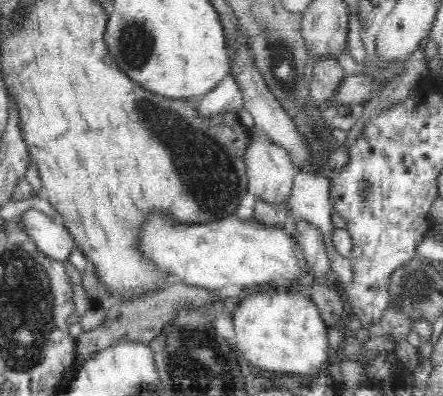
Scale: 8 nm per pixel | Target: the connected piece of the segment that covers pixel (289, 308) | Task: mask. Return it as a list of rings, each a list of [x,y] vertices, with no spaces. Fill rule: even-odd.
[[[283,288],[245,294],[232,313],[238,353],[268,371],[314,375],[327,360],[328,326],[306,293]]]

